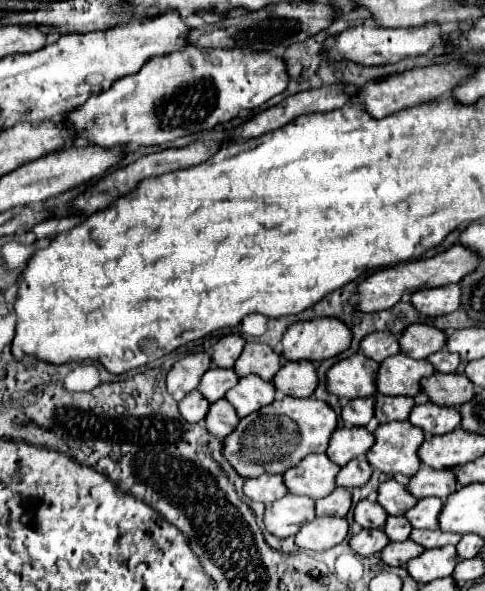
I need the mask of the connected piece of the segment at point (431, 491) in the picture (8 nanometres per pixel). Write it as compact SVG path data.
M420 467L420 471L410 479L408 489L414 497L438 497L446 499L458 489L458 481L452 469L432 469L432 467Z

